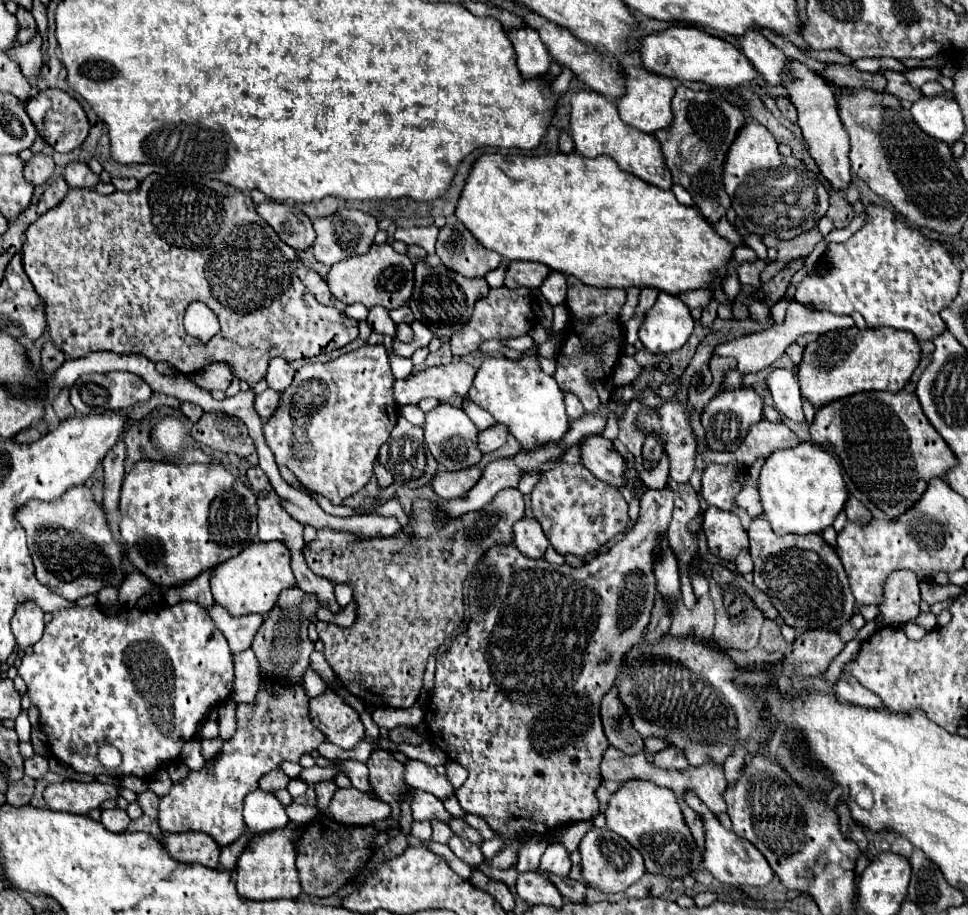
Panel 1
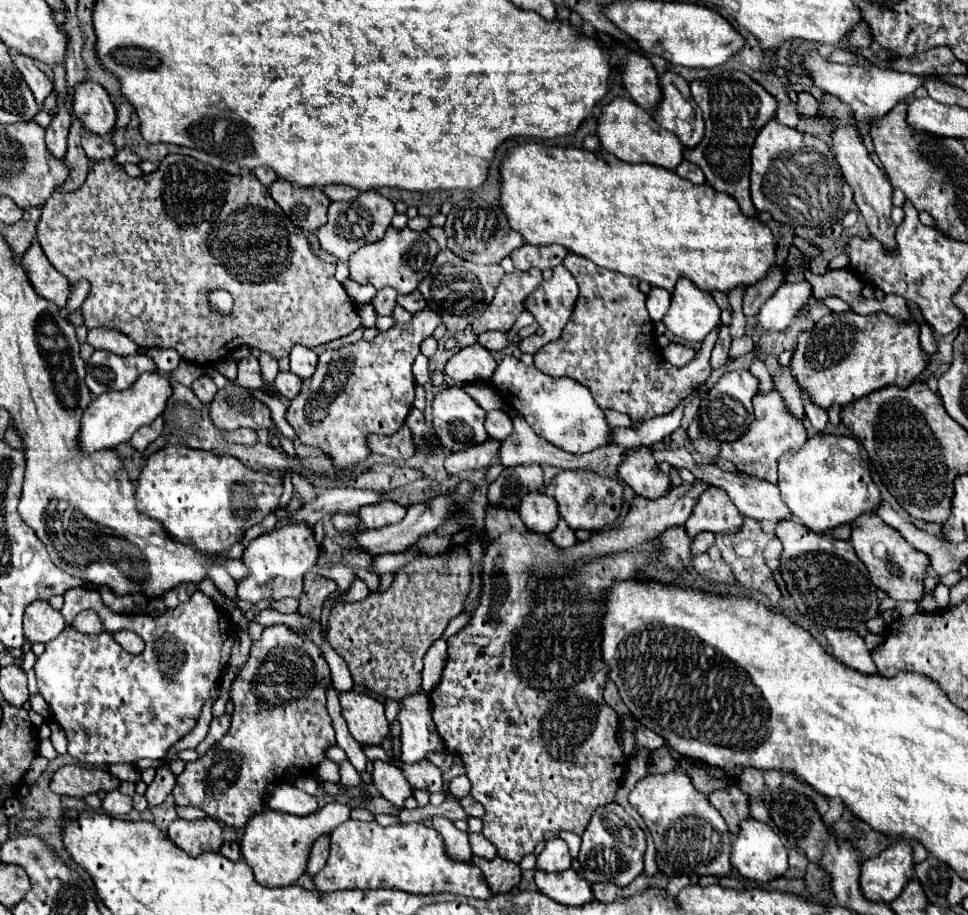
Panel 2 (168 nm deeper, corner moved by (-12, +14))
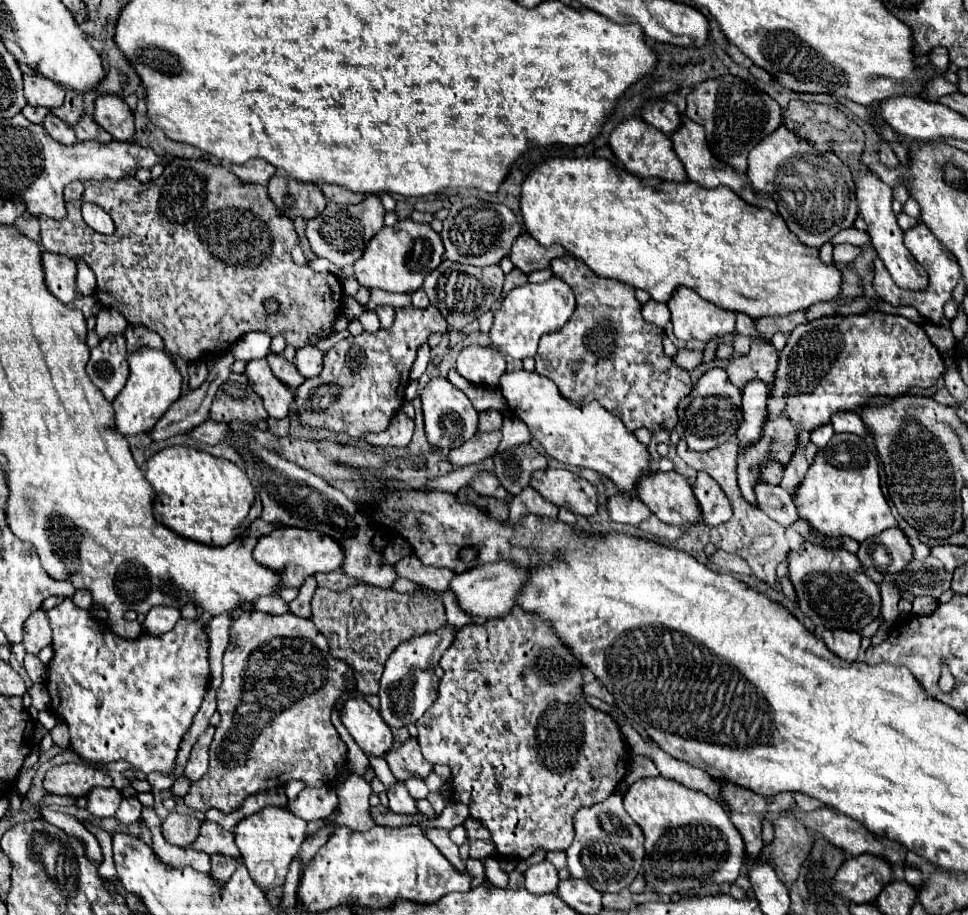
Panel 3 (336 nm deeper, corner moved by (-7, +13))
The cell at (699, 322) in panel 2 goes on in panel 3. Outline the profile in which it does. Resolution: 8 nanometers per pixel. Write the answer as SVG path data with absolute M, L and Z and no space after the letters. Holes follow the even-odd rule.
M679 288L669 302L669 310L671 310L671 322L673 322L675 336L685 342L691 338L709 342L713 338L723 338L735 330L735 314L727 312L727 310L719 310L719 306L699 298L699 294L695 294L695 290Z

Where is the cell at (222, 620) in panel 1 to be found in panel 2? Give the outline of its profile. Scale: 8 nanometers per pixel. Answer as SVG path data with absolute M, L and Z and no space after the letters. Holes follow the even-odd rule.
M282 599L282 601L272 601L272 605L268 609L280 611L280 613L294 613L296 605L298 605L296 599Z

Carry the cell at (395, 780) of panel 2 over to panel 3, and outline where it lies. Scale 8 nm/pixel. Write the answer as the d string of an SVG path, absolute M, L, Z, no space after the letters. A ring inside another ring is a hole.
M397 782L393 792L387 792L387 796L389 796L389 808L395 814L417 814L417 804L401 782Z

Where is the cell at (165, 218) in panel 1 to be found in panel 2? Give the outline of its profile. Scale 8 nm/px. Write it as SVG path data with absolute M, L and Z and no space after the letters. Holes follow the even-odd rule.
M168 155L168 157L164 157L164 161L160 163L160 167L154 173L140 175L140 177L128 177L120 163L98 161L90 167L90 173L80 189L70 191L70 193L54 193L46 201L46 205L42 207L40 223L36 227L36 237L38 237L38 243L42 245L44 255L54 265L54 269L60 271L68 279L70 289L74 289L80 283L80 279L86 279L90 283L90 293L84 299L82 309L80 309L82 317L84 317L84 325L88 329L96 329L96 327L120 329L124 335L128 335L140 347L170 347L170 349L176 349L182 359L194 361L198 365L214 365L220 359L224 359L224 353L230 353L232 347L238 347L238 345L250 345L250 347L258 349L260 353L268 353L274 359L282 359L282 357L288 357L288 353L294 345L318 347L318 345L330 343L334 339L340 339L344 335L350 335L354 329L362 327L362 319L356 311L356 305L352 303L352 299L348 297L344 287L334 279L336 265L326 263L312 253L302 229L296 227L284 215L284 211L270 197L268 189L264 185L260 185L256 175L250 171L244 171L240 175L230 175L226 171L214 169L212 165L206 165L206 163L196 161L192 157ZM212 289L226 289L232 295L234 307L232 307L230 315L218 317L210 311L208 291L212 291Z

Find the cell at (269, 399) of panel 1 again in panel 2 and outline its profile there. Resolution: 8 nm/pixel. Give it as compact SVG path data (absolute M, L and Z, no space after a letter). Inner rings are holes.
M290 371L278 373L276 383L274 383L278 395L284 397L284 399L294 399L294 397L300 393L300 385L302 385L302 379L296 377L296 375L290 373Z

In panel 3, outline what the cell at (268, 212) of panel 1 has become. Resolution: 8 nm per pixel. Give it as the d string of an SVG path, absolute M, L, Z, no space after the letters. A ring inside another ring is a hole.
M273 176L267 184L267 190L269 198L287 218L301 216L309 220L327 206L327 200L323 198L323 192L317 184L297 182L289 176Z

